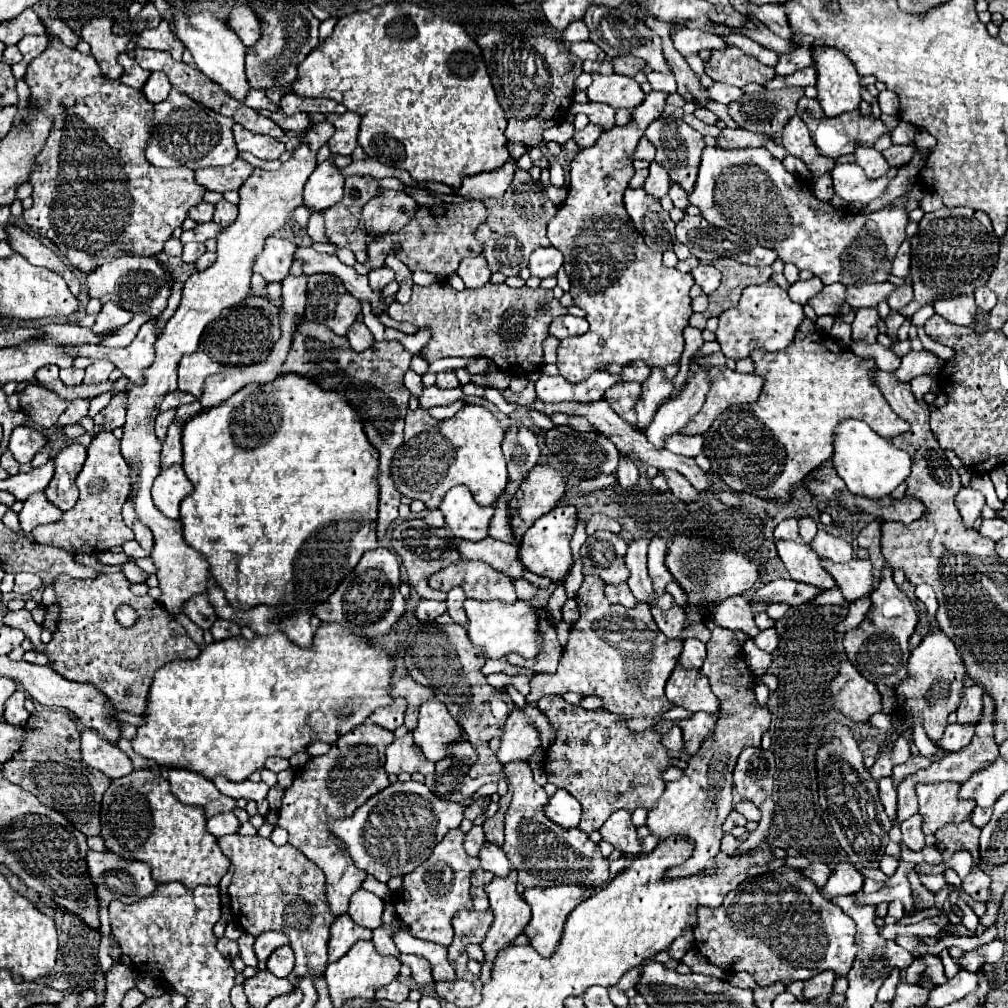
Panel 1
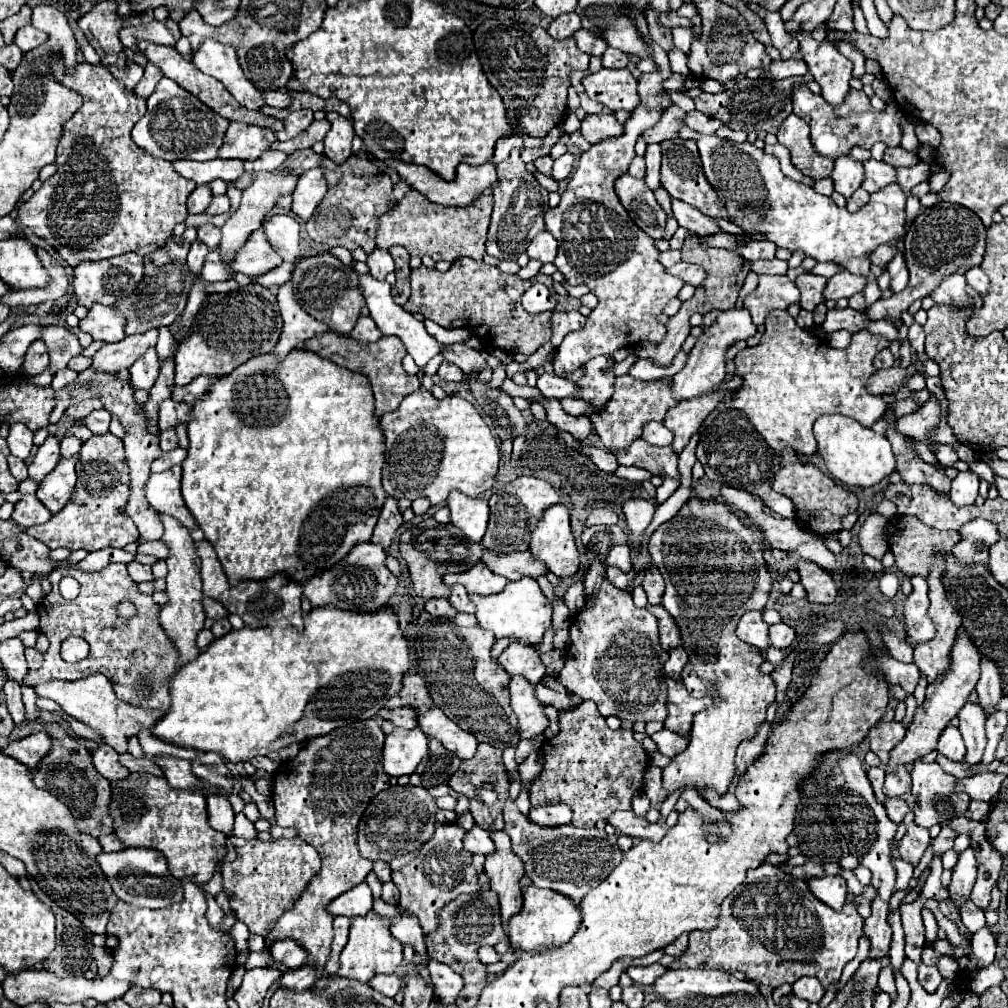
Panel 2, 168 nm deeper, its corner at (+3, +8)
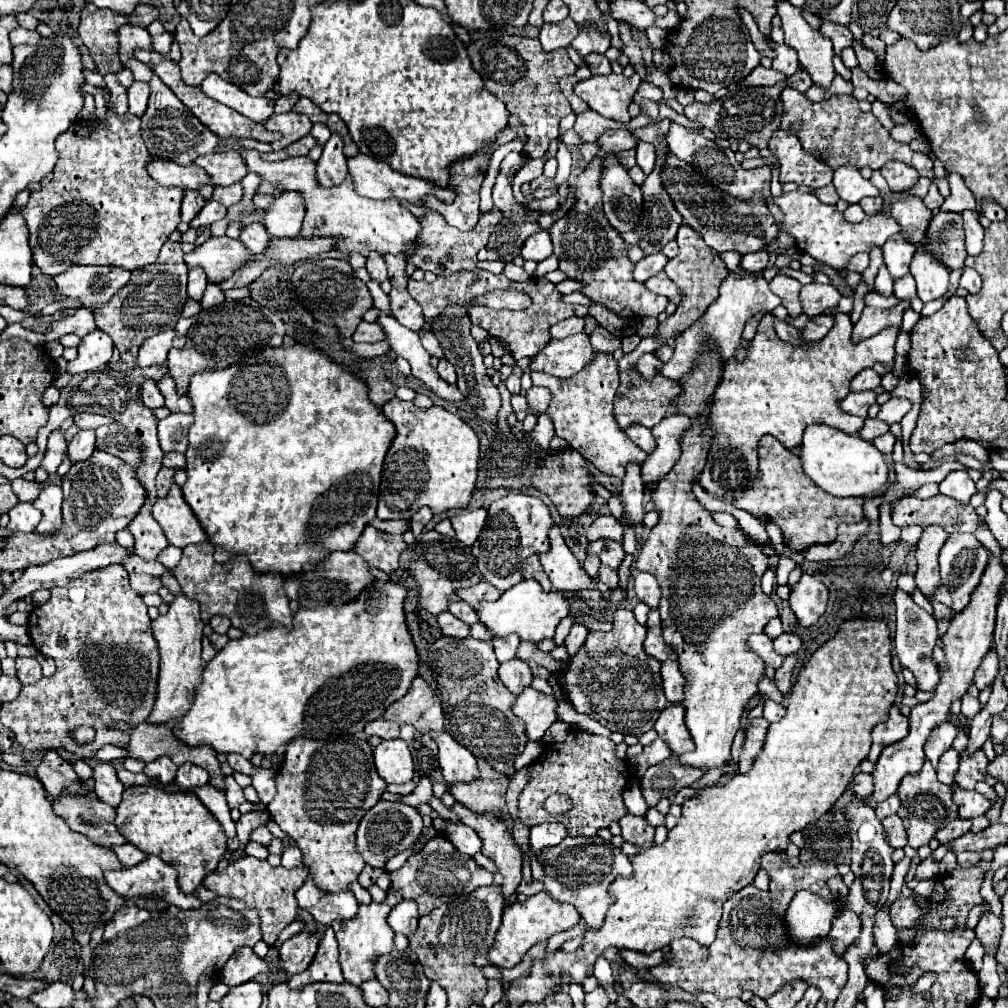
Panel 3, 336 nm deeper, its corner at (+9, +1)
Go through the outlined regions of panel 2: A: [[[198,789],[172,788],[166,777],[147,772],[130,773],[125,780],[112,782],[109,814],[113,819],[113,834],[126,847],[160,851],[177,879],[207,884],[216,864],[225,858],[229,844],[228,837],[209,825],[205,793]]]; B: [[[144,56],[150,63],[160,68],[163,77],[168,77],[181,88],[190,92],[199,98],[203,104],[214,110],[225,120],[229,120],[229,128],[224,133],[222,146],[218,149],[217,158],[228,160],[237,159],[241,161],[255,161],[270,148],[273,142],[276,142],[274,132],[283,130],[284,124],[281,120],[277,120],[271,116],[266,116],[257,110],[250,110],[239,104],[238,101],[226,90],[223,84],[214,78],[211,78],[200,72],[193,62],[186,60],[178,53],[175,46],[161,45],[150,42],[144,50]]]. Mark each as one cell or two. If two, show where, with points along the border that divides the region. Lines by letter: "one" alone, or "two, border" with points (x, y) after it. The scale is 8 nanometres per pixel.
A: one
B: two, border (231, 123), (239, 121), (259, 125), (267, 127), (273, 132)

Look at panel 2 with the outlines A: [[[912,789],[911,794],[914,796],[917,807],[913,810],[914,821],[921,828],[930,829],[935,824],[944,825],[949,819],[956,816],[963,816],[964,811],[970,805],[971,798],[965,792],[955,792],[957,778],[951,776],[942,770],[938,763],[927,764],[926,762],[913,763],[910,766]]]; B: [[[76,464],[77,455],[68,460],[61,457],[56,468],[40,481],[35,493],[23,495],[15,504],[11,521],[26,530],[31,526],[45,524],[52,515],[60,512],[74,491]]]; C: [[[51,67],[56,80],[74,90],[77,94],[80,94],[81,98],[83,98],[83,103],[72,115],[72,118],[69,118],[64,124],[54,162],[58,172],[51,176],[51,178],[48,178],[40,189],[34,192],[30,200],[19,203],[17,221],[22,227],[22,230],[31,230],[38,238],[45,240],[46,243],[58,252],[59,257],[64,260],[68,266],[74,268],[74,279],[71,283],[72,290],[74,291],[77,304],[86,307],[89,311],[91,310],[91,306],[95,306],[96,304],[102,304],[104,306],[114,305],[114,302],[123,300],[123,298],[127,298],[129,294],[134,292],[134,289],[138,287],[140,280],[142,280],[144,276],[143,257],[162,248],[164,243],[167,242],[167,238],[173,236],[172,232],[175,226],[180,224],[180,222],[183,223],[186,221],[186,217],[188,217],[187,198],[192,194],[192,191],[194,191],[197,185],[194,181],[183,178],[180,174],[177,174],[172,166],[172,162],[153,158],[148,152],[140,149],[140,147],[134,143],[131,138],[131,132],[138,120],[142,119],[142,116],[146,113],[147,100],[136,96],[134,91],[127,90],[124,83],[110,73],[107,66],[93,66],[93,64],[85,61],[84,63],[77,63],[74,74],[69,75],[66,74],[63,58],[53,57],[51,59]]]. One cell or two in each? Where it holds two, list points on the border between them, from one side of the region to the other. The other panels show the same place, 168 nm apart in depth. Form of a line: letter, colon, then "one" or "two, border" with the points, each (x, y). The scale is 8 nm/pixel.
A: one
B: two, border (35, 492), (37, 499), (52, 514)
C: two, border (143, 256), (134, 251), (128, 251), (104, 259), (80, 261), (73, 267)

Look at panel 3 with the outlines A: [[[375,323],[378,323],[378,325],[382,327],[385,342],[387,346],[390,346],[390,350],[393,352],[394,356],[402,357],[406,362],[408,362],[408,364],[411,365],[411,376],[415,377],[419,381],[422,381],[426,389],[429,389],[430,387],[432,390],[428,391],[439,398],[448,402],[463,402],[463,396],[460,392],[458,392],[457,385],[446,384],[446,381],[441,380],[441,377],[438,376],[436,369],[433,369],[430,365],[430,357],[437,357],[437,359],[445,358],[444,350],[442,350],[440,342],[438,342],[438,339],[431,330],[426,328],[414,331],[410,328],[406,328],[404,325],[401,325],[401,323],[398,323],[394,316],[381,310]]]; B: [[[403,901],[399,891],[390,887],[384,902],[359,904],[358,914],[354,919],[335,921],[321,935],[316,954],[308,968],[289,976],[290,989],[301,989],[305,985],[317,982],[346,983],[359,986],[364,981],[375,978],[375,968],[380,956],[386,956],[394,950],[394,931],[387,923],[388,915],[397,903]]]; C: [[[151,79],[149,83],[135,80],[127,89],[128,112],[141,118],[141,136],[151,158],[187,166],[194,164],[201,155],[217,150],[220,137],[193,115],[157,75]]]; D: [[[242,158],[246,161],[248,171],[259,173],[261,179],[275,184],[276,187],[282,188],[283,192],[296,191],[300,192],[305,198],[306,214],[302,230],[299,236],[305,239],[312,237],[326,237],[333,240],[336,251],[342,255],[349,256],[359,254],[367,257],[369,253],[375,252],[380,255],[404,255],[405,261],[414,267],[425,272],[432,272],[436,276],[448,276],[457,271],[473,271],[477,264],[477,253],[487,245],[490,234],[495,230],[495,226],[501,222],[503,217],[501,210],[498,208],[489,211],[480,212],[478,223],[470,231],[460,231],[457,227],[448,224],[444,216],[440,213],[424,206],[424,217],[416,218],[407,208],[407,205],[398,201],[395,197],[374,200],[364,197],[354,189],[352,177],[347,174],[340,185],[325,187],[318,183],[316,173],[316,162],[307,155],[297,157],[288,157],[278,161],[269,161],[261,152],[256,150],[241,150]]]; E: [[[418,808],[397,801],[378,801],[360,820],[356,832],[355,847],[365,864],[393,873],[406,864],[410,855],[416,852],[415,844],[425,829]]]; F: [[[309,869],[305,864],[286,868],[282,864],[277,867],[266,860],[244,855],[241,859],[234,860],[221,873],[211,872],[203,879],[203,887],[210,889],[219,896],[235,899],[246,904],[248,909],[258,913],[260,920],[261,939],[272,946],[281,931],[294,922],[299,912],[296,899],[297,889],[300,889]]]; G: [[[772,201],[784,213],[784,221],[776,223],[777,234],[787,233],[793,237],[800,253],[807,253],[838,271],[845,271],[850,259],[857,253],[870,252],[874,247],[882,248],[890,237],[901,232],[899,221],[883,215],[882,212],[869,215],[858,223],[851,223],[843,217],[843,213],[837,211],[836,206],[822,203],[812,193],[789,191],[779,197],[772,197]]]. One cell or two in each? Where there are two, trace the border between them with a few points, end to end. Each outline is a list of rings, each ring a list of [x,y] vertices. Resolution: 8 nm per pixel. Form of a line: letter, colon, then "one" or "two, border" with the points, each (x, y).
A: two, border (418, 331), (423, 348), (431, 356)
B: two, border (332, 926), (331, 928), (338, 945), (339, 967), (345, 982)
C: two, border (149, 83), (149, 95), (141, 117)
D: two, border (417, 219), (419, 225), (418, 233), (408, 248), (408, 252), (404, 255)
E: two, border (413, 847), (394, 854), (384, 864), (383, 869)
F: one
G: one

